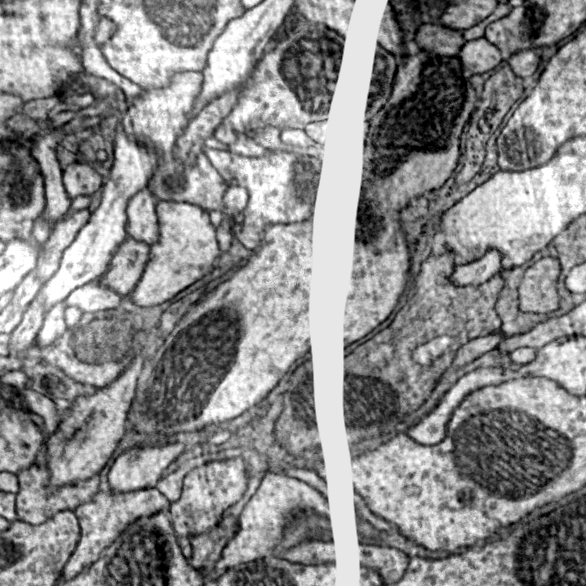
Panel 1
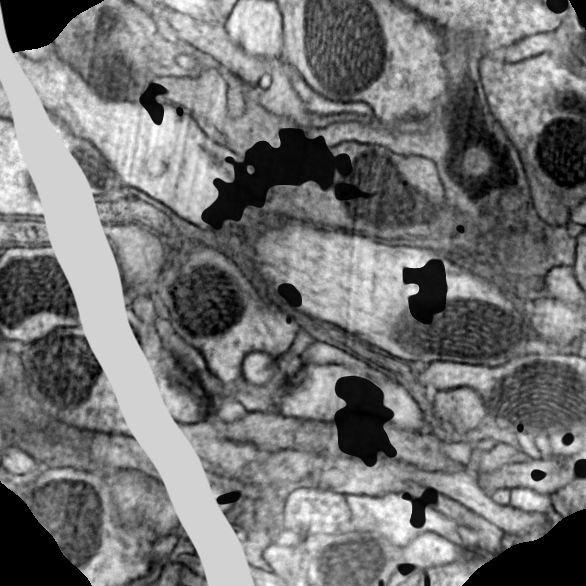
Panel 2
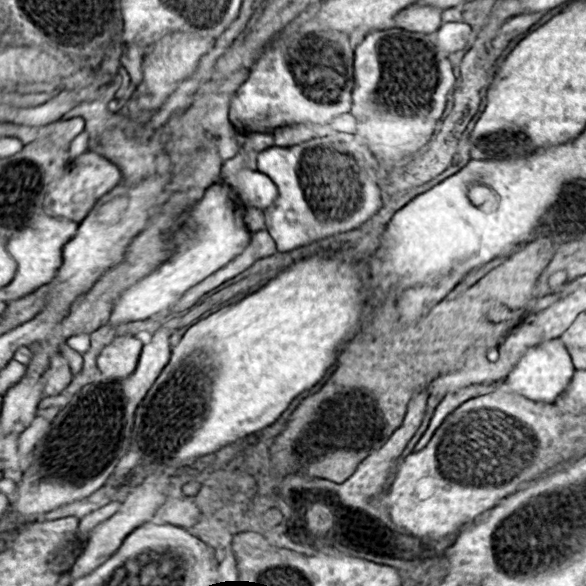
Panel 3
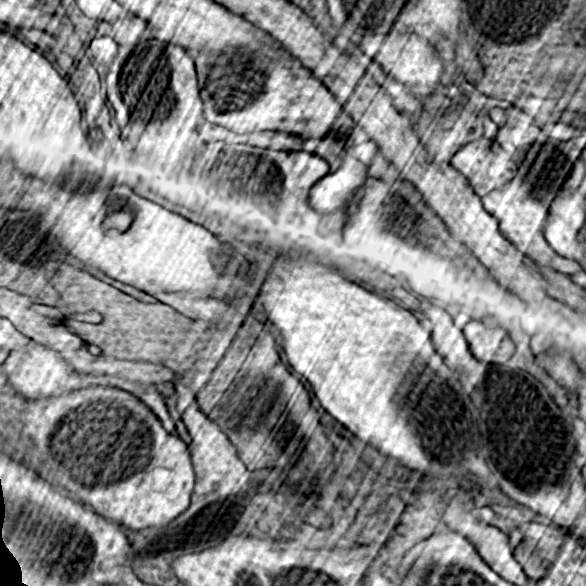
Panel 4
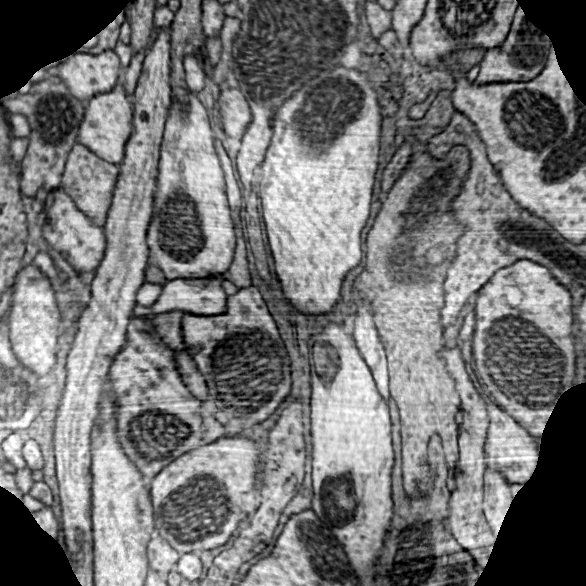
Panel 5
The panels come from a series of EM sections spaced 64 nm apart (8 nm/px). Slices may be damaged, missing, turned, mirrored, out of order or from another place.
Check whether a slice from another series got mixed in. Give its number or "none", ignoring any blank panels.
none

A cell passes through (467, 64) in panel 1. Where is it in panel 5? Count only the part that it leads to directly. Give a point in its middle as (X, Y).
(189, 566)

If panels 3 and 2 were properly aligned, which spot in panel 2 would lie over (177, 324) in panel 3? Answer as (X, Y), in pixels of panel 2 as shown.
(406, 371)

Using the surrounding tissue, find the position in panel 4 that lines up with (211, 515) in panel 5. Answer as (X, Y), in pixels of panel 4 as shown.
(133, 93)

